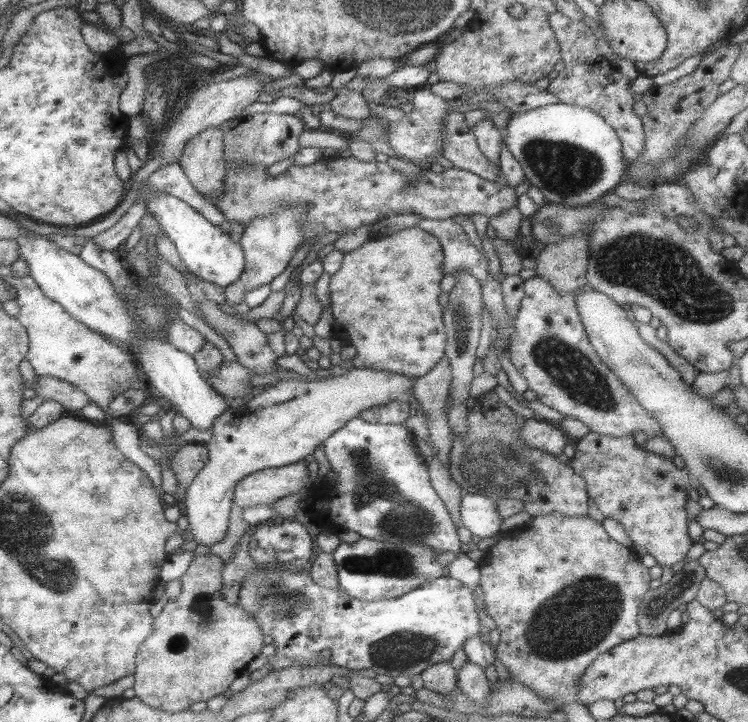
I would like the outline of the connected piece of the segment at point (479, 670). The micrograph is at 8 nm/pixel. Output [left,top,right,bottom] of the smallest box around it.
[458,661,493,703]

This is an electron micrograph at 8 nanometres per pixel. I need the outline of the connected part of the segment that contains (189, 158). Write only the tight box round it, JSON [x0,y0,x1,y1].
[180,126,229,204]

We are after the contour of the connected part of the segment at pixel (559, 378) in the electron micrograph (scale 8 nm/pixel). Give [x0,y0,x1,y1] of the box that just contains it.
[508,276,662,438]

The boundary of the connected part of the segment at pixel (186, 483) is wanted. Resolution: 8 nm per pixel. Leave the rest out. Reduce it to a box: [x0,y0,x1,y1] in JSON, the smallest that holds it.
[169,442,210,491]

